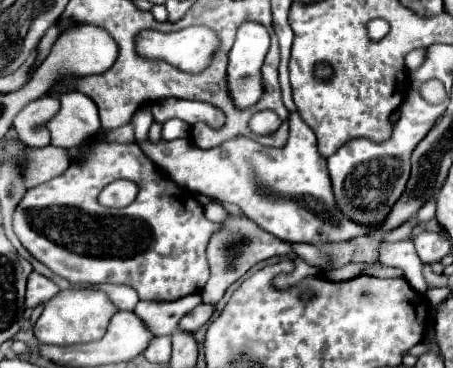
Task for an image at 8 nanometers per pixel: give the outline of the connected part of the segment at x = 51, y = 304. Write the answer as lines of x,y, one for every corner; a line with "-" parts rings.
65,290
51,298
35,322
35,336
43,344
53,346
71,346
81,342
95,342
99,340
109,324
109,318
117,312
111,300
103,292
95,290

